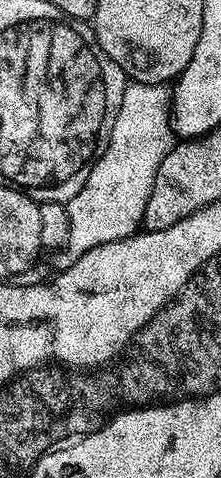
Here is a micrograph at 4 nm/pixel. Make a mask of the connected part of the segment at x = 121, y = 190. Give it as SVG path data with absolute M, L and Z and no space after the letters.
M131 82L122 98L120 113L116 113L108 149L104 149L92 173L88 173L84 189L66 204L70 224L66 245L57 252L59 268L71 267L84 253L126 239L142 227L156 169L160 169L160 161L164 161L175 142L171 88L161 83Z

